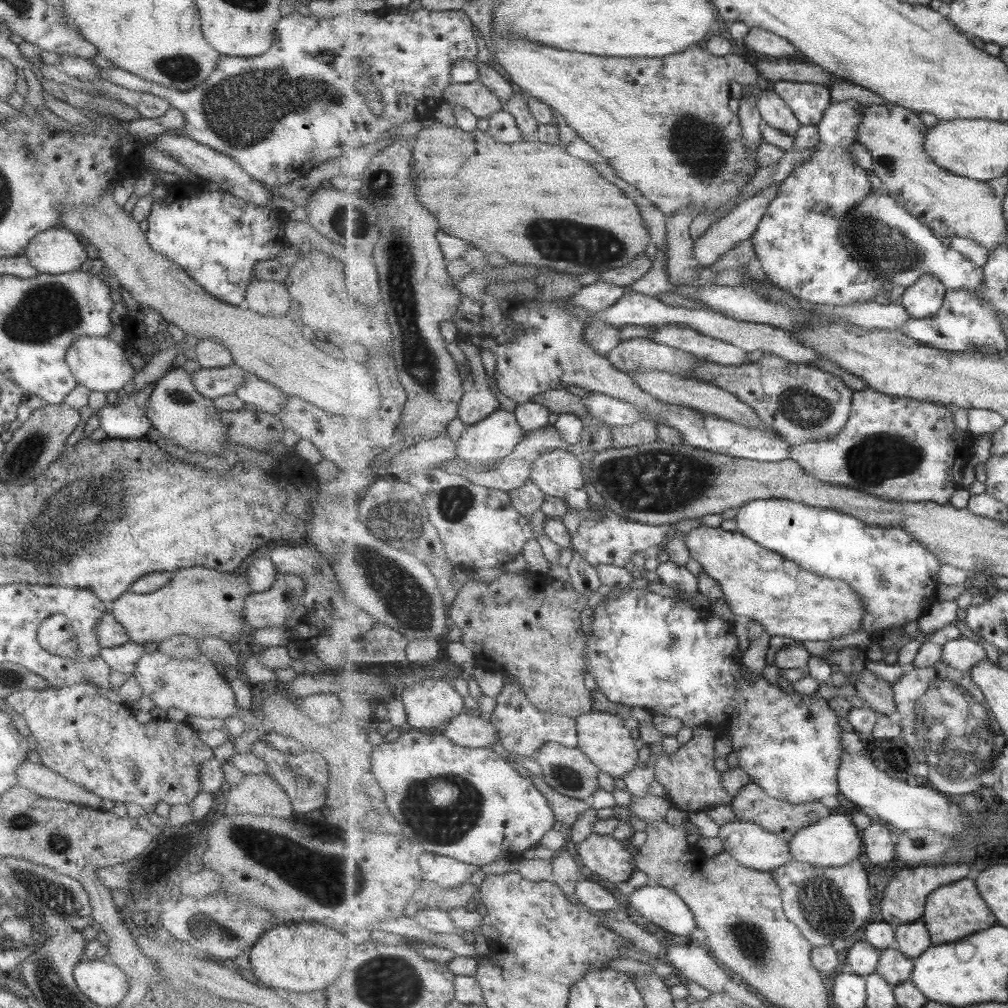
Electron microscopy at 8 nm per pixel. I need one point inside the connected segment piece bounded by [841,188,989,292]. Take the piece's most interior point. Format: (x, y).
(882, 235)

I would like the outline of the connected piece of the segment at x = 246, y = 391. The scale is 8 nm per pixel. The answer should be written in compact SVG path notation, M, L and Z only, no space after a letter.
M251 372L246 373L242 385L235 393L242 402L254 404L258 411L274 415L282 410L288 399L288 395L284 394L282 390Z

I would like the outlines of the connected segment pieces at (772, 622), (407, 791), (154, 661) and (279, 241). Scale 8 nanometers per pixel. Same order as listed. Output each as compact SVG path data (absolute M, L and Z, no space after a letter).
M704 525L693 529L687 535L686 543L690 547L693 558L704 565L706 573L718 579L725 592L726 602L734 614L748 616L751 620L764 624L771 636L786 636L798 642L831 641L862 629L862 620L866 616L866 603L862 595L848 582L824 578L810 570L804 570L794 559L762 546L742 531L730 532L724 530L722 526Z
M413 729L403 735L394 735L390 733L381 732L377 737L376 752L374 760L374 772L376 772L376 780L380 780L380 786L386 792L378 792L377 796L388 796L388 806L394 812L394 816L398 818L396 822L402 822L402 833L410 842L422 844L426 851L432 851L442 856L448 856L460 860L460 862L467 862L468 864L478 865L479 867L498 862L501 858L511 852L526 852L542 844L543 838L554 828L556 824L557 814L551 806L549 799L533 784L532 779L524 778L509 760L506 754L501 756L495 752L492 747L486 748L470 748L460 746L456 742L452 742L448 736L442 734L440 731L424 732L422 730Z
M159 650L145 652L135 665L134 677L141 687L142 696L149 697L157 708L184 711L192 717L205 719L226 719L237 715L237 700L231 684L205 655L189 660L164 656Z
M216 186L213 190L198 190L188 198L175 196L174 200L165 199L153 202L147 217L147 242L156 252L181 266L210 295L234 306L245 306L246 290L254 279L254 264L262 259L276 259L289 244L284 233L282 212L250 205L250 202L242 201Z

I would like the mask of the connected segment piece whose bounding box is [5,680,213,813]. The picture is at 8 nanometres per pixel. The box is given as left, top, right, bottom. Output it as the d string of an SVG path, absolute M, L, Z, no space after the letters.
M83 680L62 689L22 690L10 694L5 701L14 712L26 719L32 733L33 748L40 755L42 764L70 782L105 800L139 804L147 813L154 812L159 802L169 805L189 804L201 792L200 767L204 761L213 757L213 748L206 745L200 739L199 732L186 721L154 719L141 723L138 714L126 704L102 698L96 687Z

